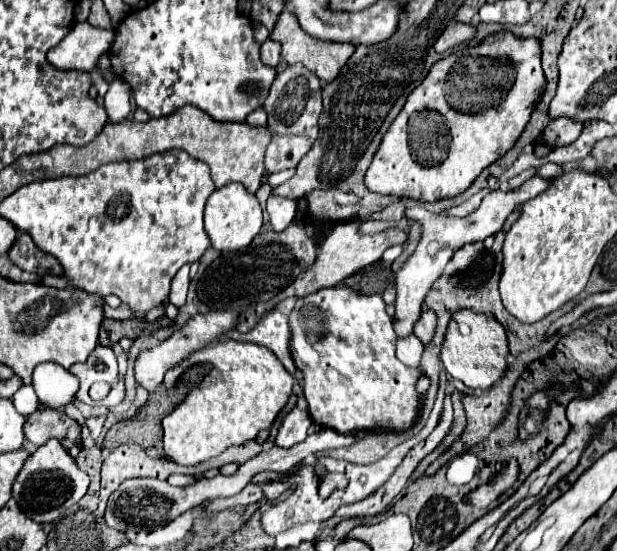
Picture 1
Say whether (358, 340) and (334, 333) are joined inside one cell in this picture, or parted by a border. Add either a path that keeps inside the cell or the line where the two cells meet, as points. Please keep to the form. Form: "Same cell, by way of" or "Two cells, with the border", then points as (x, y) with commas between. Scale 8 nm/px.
Same cell, by way of (346, 330)

